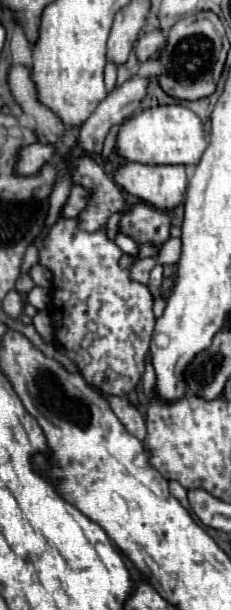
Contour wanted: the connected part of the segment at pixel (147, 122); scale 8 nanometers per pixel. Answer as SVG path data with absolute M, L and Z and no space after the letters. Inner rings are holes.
M163 105L143 109L139 115L121 123L115 149L129 163L147 165L197 165L207 147L203 123L183 105Z

